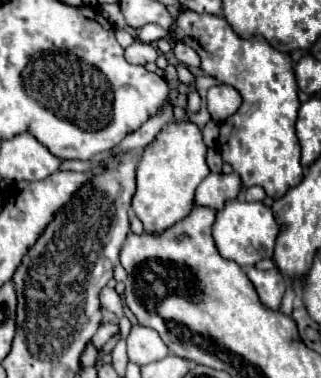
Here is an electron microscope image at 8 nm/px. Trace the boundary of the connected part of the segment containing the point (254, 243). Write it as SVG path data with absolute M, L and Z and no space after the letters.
M228 200L222 210L216 212L216 220L212 224L212 236L220 254L228 260L238 262L240 266L254 266L258 260L274 256L274 242L278 236L278 224L272 216L272 210L262 202L246 202L246 200Z

